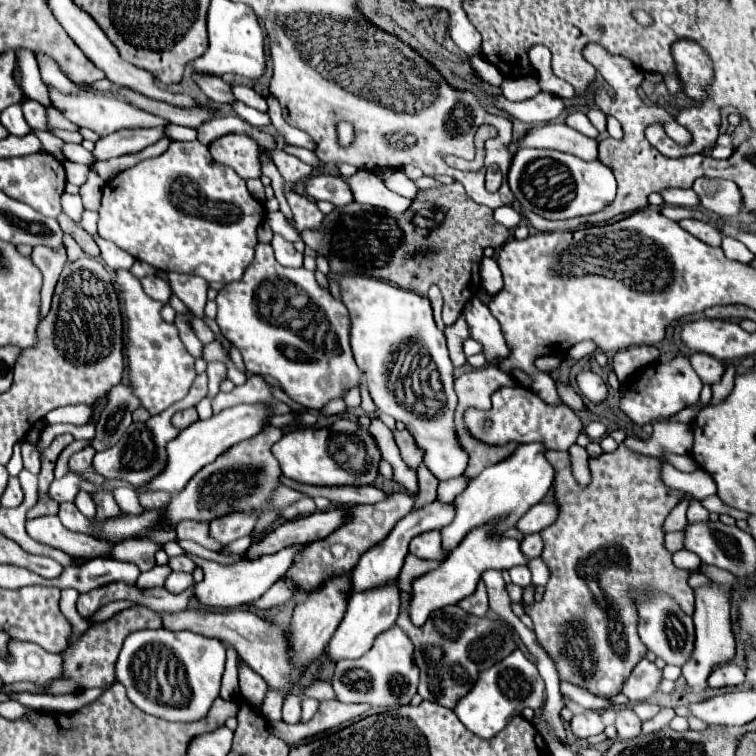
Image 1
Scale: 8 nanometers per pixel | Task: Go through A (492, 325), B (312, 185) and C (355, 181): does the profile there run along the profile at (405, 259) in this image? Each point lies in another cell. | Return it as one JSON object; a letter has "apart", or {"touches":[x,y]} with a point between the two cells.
{"A":{"touches":[467,301]},"B":{"touches":[345,205]},"C":{"touches":[383,208]}}

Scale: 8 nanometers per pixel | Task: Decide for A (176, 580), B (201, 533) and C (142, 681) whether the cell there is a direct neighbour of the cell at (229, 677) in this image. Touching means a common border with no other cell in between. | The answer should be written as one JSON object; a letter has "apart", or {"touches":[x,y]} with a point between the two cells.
{"A":"apart","B":"apart","C":{"touches":[223,671]}}

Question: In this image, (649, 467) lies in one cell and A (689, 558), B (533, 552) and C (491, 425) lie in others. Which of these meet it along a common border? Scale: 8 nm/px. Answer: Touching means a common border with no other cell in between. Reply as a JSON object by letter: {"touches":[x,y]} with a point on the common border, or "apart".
{"A":{"touches":[679,567]},"B":{"touches":[542,542]},"C":{"touches":[556,450]}}

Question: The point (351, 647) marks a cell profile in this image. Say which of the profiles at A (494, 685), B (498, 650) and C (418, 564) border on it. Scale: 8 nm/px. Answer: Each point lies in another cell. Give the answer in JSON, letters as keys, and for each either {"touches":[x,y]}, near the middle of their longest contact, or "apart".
{"A":"apart","B":{"touches":[397,616]},"C":{"touches":[398,588]}}

